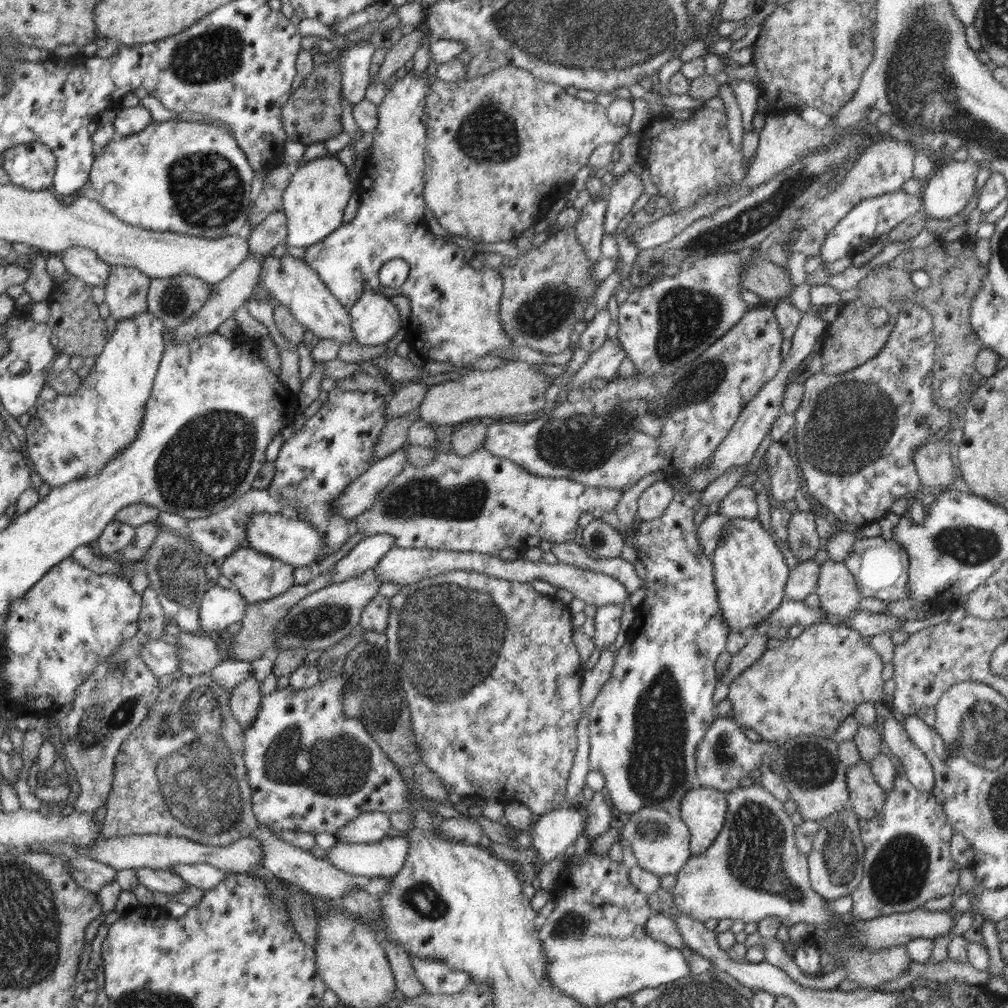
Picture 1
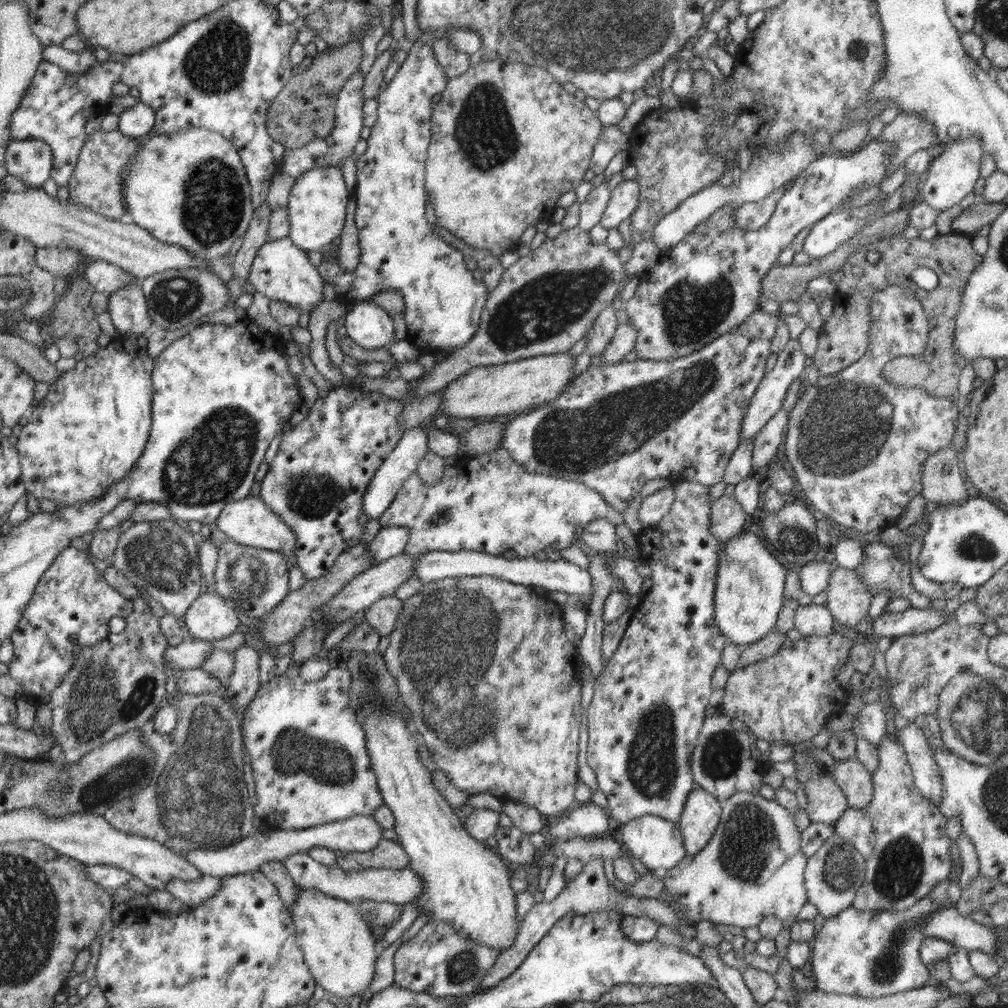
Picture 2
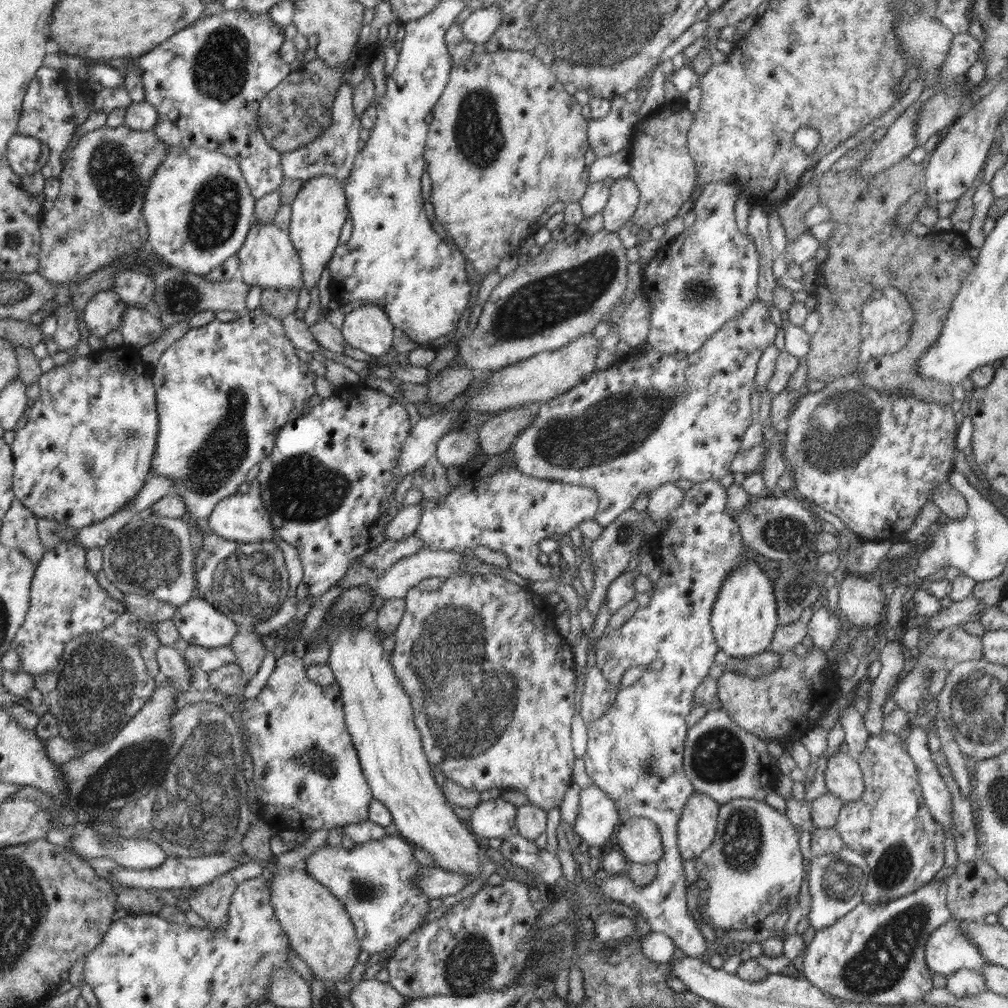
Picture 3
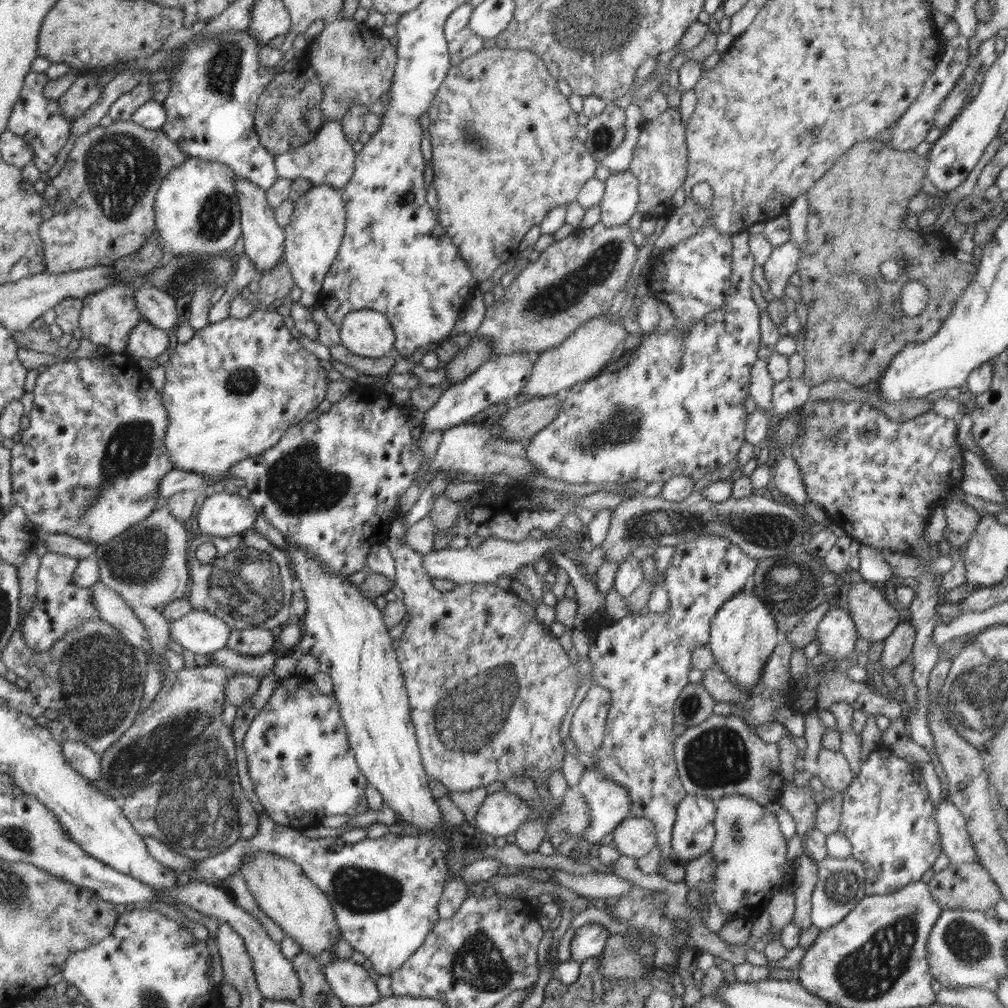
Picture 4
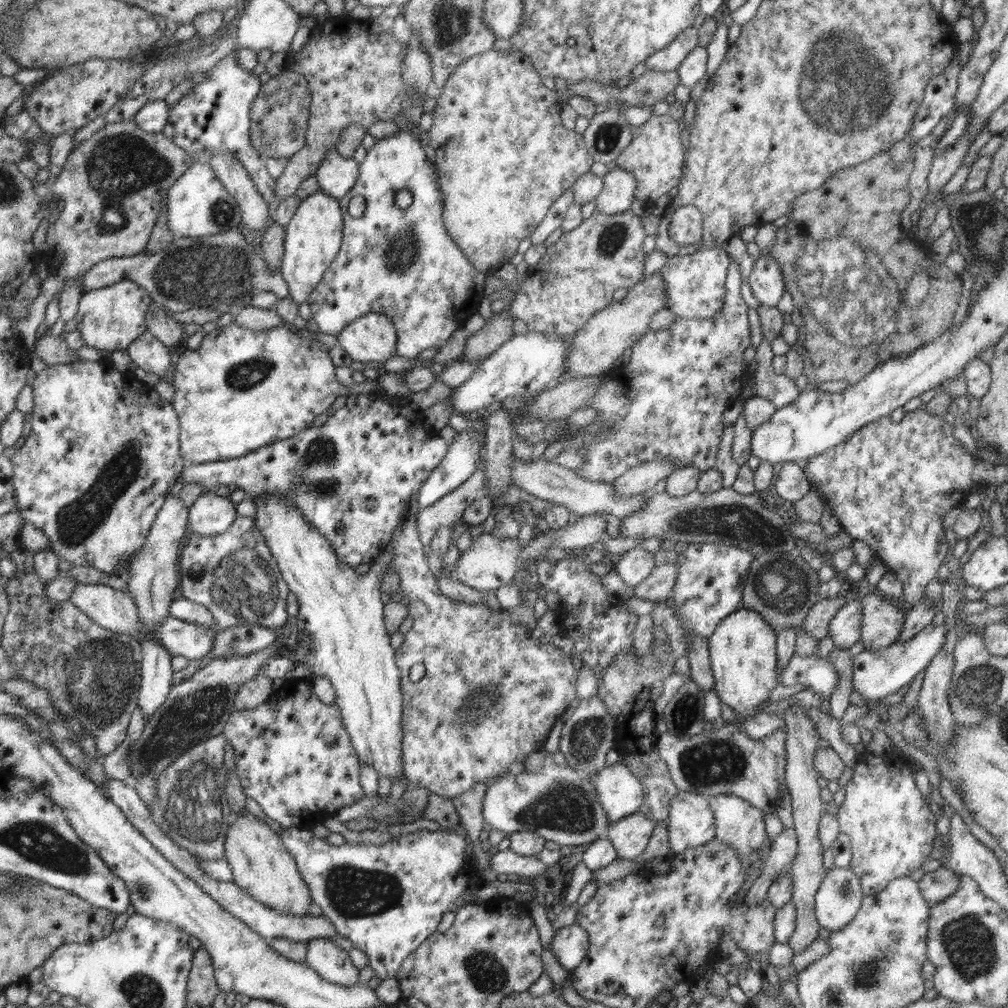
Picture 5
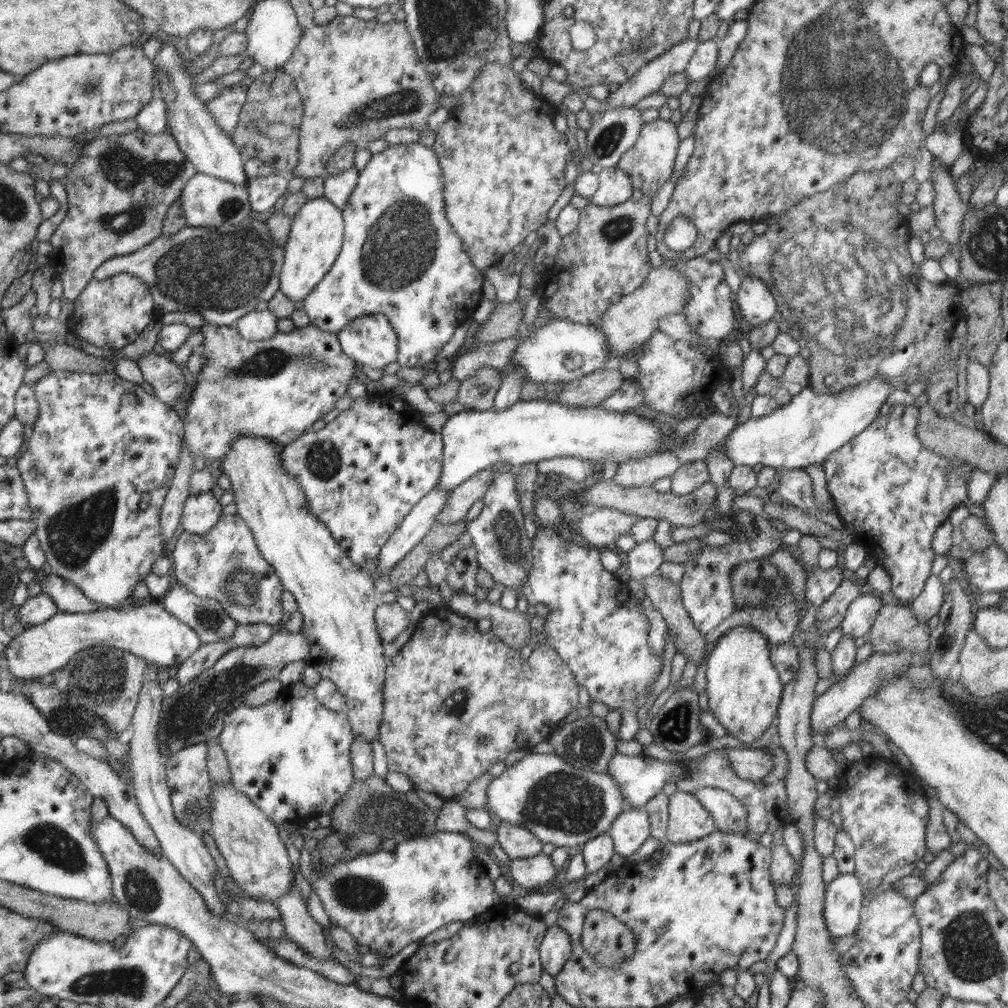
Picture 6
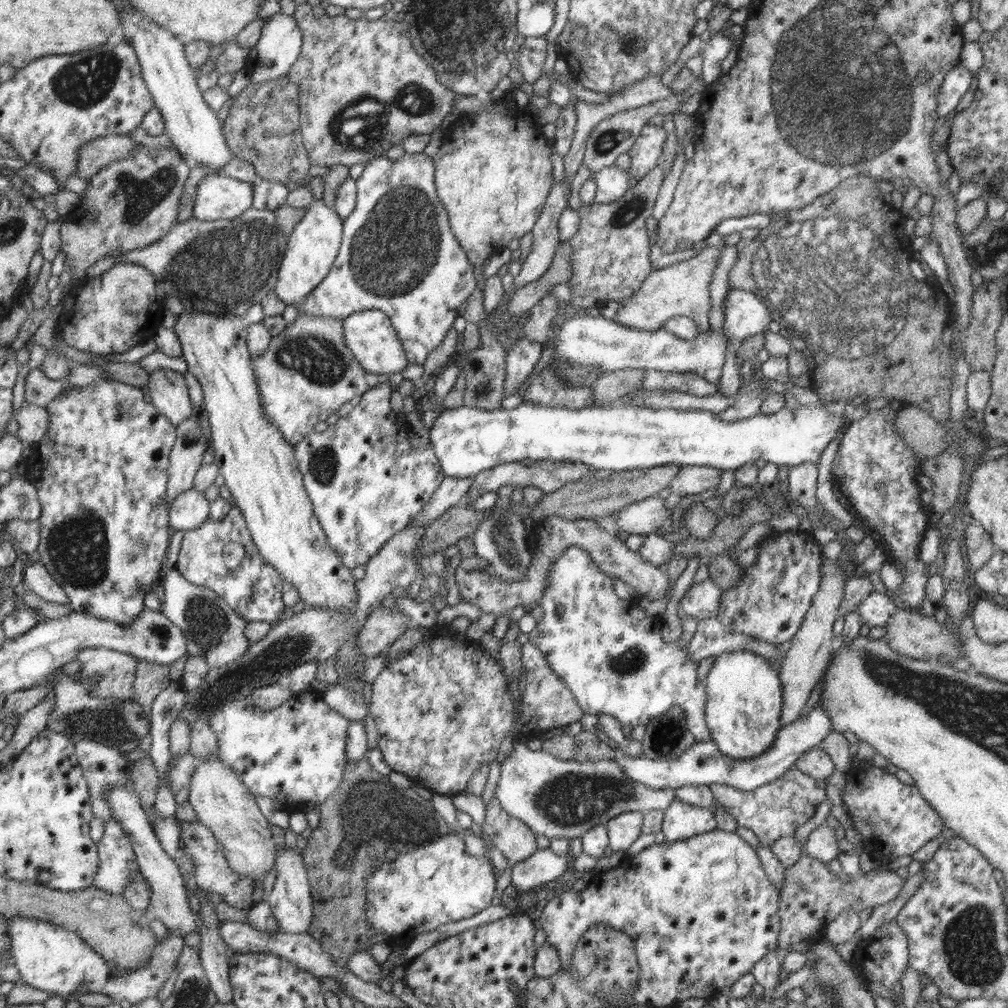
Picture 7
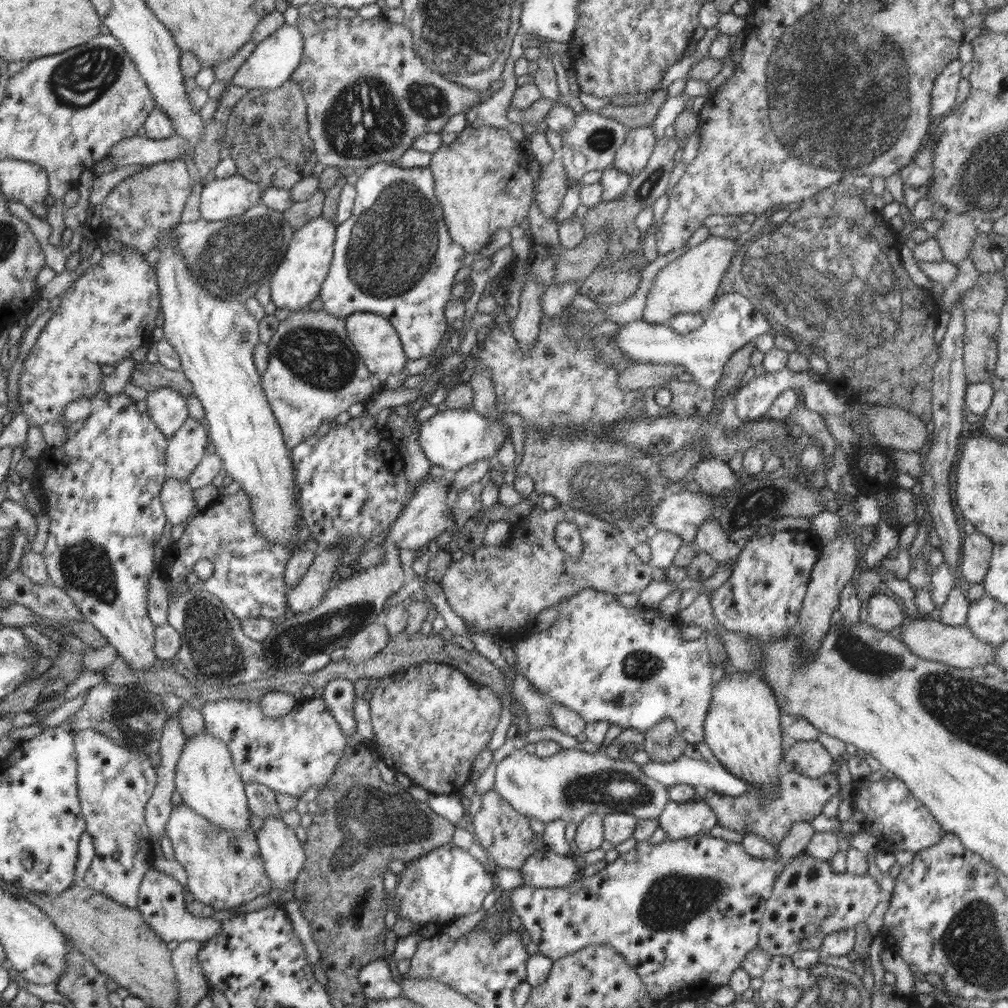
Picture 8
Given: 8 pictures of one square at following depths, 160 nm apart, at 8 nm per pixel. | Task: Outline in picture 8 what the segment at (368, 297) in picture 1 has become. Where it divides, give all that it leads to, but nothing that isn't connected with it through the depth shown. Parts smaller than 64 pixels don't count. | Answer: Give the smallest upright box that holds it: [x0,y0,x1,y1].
[345,313,409,377]

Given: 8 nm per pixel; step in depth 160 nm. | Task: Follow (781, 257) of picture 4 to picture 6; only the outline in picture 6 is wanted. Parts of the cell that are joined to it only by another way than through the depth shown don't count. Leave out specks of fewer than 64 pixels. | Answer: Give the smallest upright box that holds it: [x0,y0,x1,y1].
[735,274,777,331]

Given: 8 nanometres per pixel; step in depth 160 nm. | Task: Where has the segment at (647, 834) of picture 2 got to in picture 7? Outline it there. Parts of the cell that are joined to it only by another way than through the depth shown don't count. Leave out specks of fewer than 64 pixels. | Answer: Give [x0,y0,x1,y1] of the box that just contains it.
[607,812,644,851]

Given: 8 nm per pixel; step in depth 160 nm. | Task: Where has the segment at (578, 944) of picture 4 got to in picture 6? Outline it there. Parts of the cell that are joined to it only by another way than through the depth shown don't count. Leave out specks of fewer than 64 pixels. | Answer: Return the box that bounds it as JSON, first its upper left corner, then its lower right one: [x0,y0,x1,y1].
[540,925,572,976]

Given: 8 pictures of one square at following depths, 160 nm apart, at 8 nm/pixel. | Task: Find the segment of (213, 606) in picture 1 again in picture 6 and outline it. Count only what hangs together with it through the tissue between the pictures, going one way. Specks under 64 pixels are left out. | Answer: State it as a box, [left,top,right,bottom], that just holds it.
[4,600,202,680]

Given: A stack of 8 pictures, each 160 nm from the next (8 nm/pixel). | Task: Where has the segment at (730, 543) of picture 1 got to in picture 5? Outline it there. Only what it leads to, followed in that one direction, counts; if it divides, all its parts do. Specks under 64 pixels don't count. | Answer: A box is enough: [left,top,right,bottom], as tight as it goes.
[709,608,779,718]

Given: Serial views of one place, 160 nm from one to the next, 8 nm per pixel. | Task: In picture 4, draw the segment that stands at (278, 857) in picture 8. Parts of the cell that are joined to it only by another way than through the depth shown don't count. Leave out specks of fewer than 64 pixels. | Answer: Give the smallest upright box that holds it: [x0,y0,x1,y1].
[322,957,382,1006]

